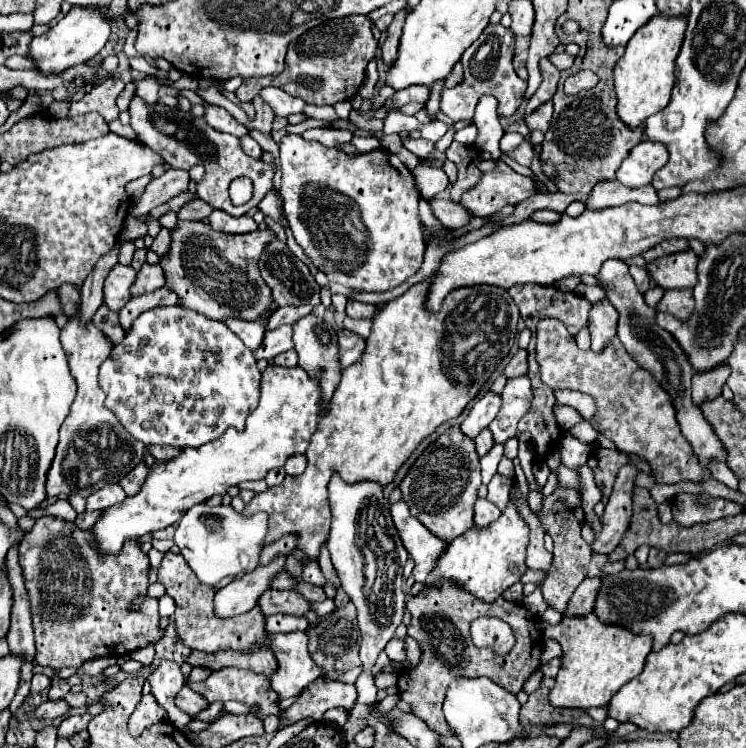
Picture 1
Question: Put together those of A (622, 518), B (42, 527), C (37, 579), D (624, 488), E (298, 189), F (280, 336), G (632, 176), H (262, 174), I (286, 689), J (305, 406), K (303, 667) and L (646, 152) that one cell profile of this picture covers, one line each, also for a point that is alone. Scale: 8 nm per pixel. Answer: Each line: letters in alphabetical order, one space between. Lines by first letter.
A D
B C
E
F
G L
H
I K
J

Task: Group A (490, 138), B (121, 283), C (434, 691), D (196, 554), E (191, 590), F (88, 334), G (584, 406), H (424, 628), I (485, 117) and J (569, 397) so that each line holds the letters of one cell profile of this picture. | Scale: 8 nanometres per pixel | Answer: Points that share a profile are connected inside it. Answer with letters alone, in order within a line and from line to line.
A I
B
C H
D
E
F
G J

